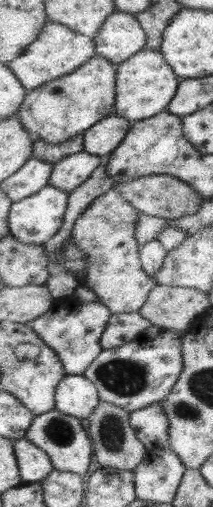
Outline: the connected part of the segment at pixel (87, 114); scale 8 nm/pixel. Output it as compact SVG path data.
M95 55L75 72L28 90L16 115L31 135L49 143L69 141L115 113L118 66Z

